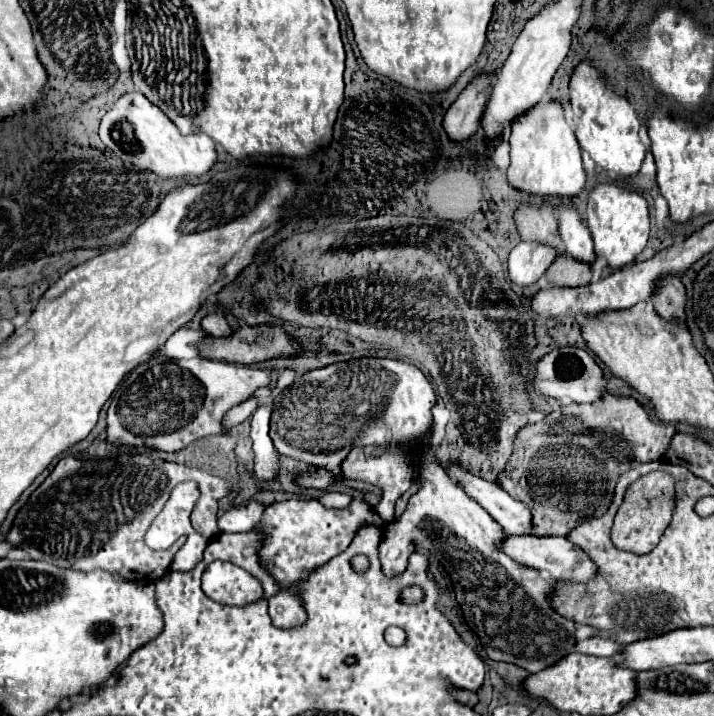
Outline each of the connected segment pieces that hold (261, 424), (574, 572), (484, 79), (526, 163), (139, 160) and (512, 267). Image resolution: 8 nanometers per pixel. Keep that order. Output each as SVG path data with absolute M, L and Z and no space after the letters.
M266 401L256 409L250 423L252 425L250 437L254 441L254 455L256 455L256 475L262 479L272 479L276 475L276 455L272 439L268 435L270 413L272 413L272 401Z
M508 535L506 543L502 543L502 549L512 557L518 559L518 563L526 563L528 567L534 567L542 573L548 573L554 581L572 581L572 583L588 583L596 577L598 567L594 561L572 541L566 537L514 537Z
M480 73L462 89L458 99L444 115L444 129L450 139L462 141L478 131L492 83L494 81L490 73Z
M548 99L522 113L512 123L510 133L510 167L508 181L512 187L522 189L530 195L570 199L580 193L586 183L586 173L580 159L580 145L574 131L564 119L564 109L558 101Z
M140 91L124 93L112 103L100 121L100 139L124 163L154 171L160 179L194 179L208 173L216 161L214 141L206 133L182 135L178 127L164 115L164 111L150 103Z
M520 241L508 259L510 279L522 287L536 283L542 273L556 259L556 249L552 245L544 245L538 241Z

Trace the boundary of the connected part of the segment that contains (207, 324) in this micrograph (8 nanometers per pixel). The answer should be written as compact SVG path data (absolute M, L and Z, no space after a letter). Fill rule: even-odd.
M210 313L202 319L202 329L212 335L212 337L222 337L222 335L230 335L230 325L226 321L226 317L218 315L218 313Z

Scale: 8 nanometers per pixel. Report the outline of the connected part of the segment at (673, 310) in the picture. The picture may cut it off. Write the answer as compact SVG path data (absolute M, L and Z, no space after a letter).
M666 275L666 277L660 279L658 287L660 287L660 291L658 291L656 299L652 301L654 309L656 309L662 317L666 317L666 319L678 317L678 319L684 321L684 319L686 319L686 315L684 315L686 289L684 289L684 285L680 283L680 277L676 277L676 275Z

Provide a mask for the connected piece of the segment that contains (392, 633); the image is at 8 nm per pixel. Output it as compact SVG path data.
M388 627L388 629L386 629L386 641L388 641L390 645L398 647L398 645L404 643L404 639L406 639L406 633L404 633L400 627Z

